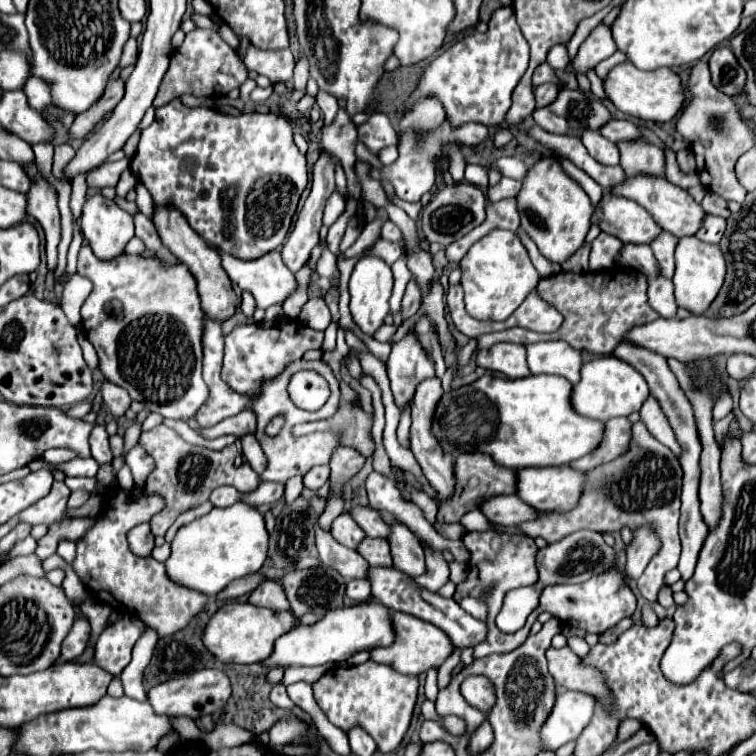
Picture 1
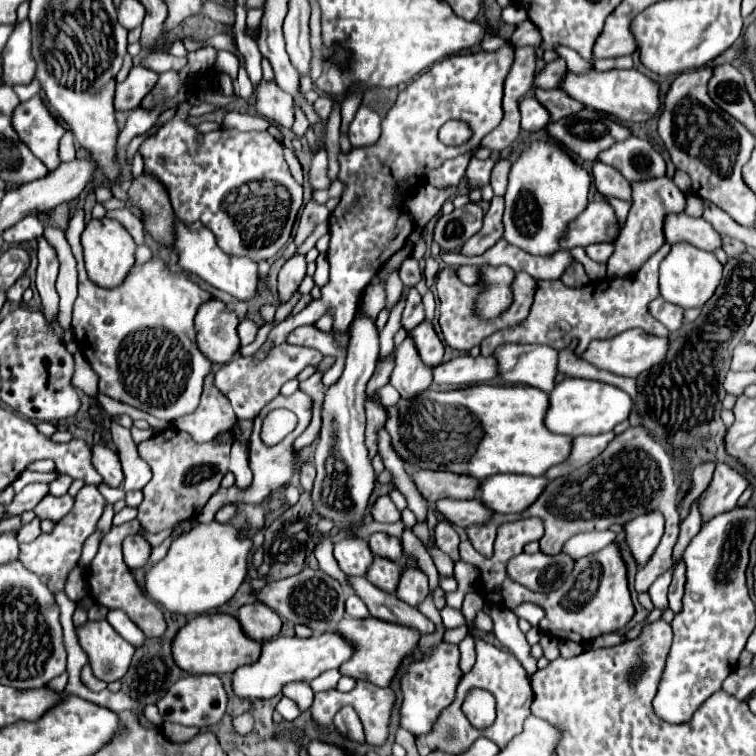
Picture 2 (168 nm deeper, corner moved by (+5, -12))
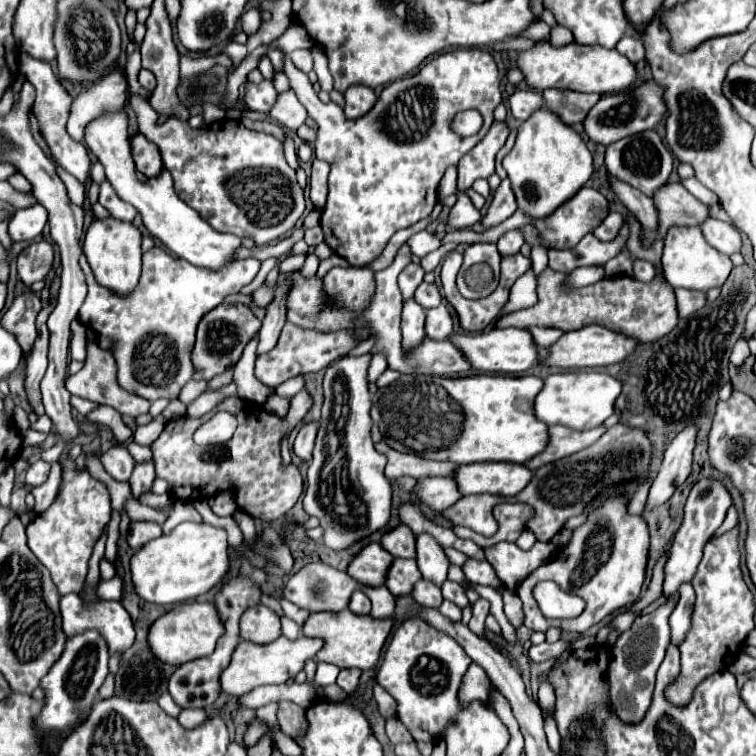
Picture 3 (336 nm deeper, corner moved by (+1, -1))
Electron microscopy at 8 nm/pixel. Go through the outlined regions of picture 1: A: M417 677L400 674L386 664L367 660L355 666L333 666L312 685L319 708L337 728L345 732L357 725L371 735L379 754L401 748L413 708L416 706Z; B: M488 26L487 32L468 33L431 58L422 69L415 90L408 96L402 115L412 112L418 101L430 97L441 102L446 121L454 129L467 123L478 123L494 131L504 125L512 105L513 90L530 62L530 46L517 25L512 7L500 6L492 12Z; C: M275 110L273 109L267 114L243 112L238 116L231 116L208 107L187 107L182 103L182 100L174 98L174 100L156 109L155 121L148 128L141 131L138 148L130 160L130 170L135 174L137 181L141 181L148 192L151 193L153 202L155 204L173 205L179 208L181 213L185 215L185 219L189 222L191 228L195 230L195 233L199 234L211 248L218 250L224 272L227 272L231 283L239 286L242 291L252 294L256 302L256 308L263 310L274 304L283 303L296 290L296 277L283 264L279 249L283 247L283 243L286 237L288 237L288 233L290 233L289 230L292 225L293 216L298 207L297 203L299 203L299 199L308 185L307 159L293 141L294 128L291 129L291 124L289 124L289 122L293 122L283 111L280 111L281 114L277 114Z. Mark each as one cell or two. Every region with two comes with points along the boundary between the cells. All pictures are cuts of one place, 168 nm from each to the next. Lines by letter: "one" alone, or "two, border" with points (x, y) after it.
A: one
B: one
C: two, border (218, 250), (227, 251), (241, 259), (253, 259), (271, 249), (278, 250)

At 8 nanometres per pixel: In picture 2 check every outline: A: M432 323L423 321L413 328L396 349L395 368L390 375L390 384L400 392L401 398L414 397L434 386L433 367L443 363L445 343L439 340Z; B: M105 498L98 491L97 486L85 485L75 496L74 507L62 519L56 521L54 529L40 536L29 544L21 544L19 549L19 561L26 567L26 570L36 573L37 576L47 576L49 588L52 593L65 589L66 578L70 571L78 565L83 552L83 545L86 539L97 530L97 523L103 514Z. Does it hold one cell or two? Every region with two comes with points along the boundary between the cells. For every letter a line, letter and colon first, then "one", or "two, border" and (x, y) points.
A: two, border (408, 335), (420, 360), (432, 369)
B: one

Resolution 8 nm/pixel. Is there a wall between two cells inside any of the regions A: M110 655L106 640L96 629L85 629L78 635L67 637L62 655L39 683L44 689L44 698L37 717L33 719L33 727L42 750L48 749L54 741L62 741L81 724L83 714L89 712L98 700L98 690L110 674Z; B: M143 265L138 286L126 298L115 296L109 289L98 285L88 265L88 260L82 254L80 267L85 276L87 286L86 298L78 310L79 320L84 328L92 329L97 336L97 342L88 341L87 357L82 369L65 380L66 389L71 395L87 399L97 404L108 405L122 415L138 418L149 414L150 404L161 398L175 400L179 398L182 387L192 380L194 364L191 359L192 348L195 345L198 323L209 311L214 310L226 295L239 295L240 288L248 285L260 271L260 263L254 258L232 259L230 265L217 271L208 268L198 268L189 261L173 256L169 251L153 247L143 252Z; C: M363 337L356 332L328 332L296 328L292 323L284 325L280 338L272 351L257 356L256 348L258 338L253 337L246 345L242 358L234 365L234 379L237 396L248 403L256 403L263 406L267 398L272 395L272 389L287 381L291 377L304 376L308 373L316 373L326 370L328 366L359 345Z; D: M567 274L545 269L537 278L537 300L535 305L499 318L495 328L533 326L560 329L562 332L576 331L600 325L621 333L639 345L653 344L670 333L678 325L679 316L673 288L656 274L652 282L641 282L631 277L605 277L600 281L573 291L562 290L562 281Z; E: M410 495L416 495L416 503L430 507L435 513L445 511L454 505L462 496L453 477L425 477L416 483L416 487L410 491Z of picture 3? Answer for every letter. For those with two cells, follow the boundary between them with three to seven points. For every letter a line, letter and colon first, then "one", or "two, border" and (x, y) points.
A: one
B: two, border (97, 342), (101, 348), (112, 351), (116, 363), (116, 381), (129, 392), (151, 401)
C: two, border (257, 356), (254, 362), (254, 375), (271, 389)
D: one
E: one

